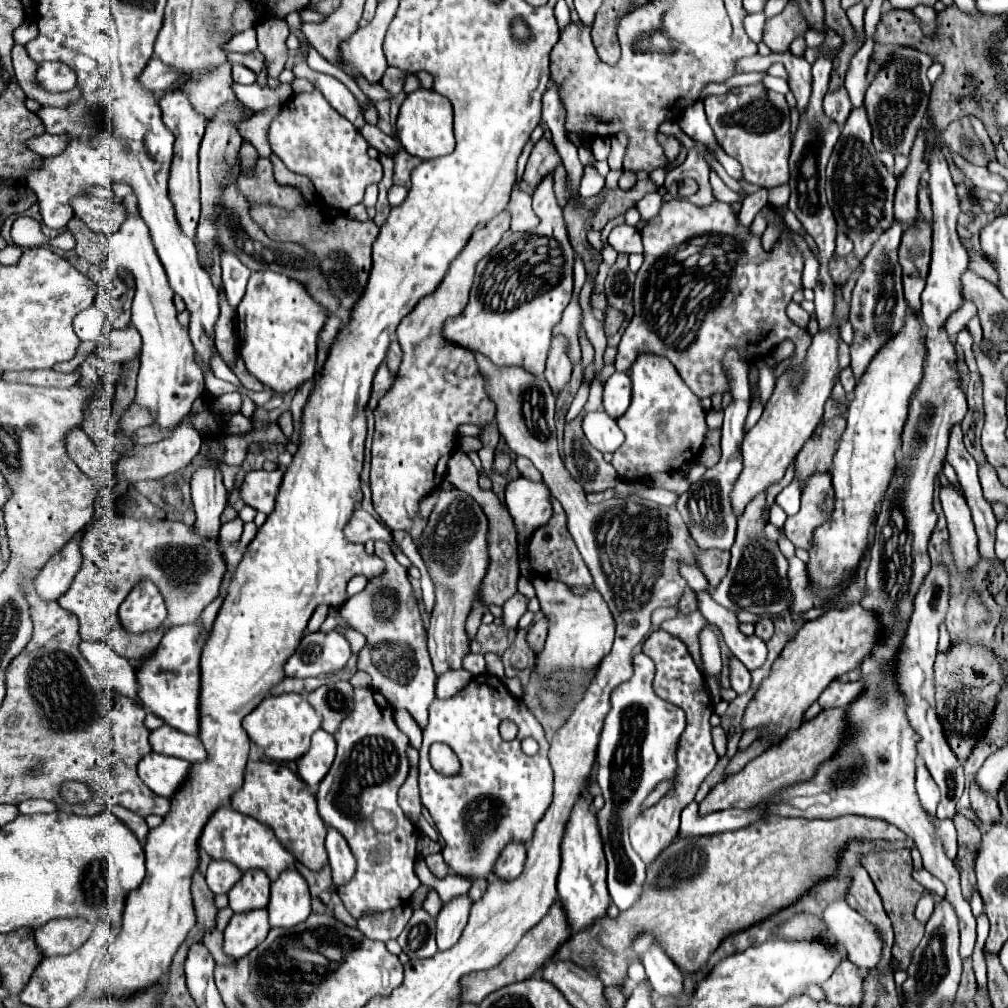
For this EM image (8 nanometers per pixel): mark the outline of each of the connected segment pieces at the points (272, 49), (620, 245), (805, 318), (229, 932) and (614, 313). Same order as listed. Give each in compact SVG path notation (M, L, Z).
M263 20L257 24L259 52L269 60L269 78L277 78L287 62L285 38L289 36L289 26L285 20Z
M627 224L615 226L607 238L607 242L623 254L633 254L633 252L643 252L643 244L641 244L641 234Z
M791 302L791 304L787 306L787 316L789 316L797 326L801 326L801 328L807 328L807 324L809 324L809 320L811 320L811 316L809 316L799 304L795 304L795 302Z
M245 912L245 914L233 914L225 928L225 940L223 940L223 952L231 960L239 960L247 956L253 948L257 948L269 932L267 912Z
M615 308L607 310L607 318L605 318L605 334L613 336L617 334L617 330L621 328L621 324L625 322L625 312L619 312Z

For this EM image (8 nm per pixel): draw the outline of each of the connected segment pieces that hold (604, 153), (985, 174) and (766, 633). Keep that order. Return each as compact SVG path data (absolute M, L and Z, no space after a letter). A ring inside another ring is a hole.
M595 138L591 150L593 150L593 154L595 154L597 160L607 160L609 150L611 150L611 142L609 142L609 138Z
M952 152L952 159L967 179L979 191L994 191L999 194L1007 189L1007 182L998 174L991 173L987 167L979 167L969 163L959 154Z
M761 616L761 620L757 620L755 634L763 640L769 640L769 636L773 634L773 622L769 620L769 616Z

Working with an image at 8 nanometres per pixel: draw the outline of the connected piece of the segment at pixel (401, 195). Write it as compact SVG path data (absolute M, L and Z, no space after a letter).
M392 186L388 190L388 201L391 207L399 206L404 200L405 196L407 196L407 188L405 186Z

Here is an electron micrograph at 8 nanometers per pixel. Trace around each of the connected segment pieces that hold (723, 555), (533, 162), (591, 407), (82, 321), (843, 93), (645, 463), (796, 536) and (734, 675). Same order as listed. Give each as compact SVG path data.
M699 550L699 564L701 564L701 570L707 576L711 588L715 588L727 572L729 552L727 550L705 550L705 552Z
M541 138L529 156L529 162L527 162L527 168L523 174L523 182L527 182L535 190L541 184L541 180L555 170L555 166L559 162L561 162L561 158L559 158L557 150L553 148L553 144L549 144L545 138Z
M595 377L591 383L588 400L584 406L584 410L586 410L586 412L591 412L602 409L602 395L603 383Z
M91 306L85 312L81 312L81 314L75 316L73 328L75 328L75 334L79 336L79 340L93 340L93 342L97 342L99 336L101 336L101 330L105 326L105 322L107 322L105 314Z
M839 88L839 90L835 90L835 92L825 94L823 110L825 110L825 114L827 114L833 122L837 122L839 126L843 126L843 124L845 124L845 118L847 118L849 112L851 112L851 102L849 102L847 90L845 90L845 88Z
M641 354L635 360L629 376L633 384L631 408L617 418L617 424L625 434L625 442L611 460L617 474L631 482L643 480L657 472L675 472L685 462L693 462L699 456L709 430L701 398L691 392L677 368L663 356Z
M817 474L809 478L807 488L801 494L801 510L789 516L785 522L787 538L801 548L807 548L813 528L829 518L833 510L833 490L829 484L829 474Z
M737 658L731 660L731 676L729 678L731 678L731 688L739 696L745 694L751 688L751 674L749 674L749 670Z

